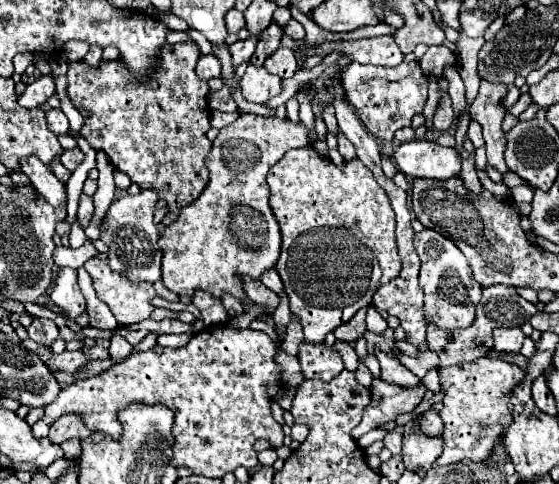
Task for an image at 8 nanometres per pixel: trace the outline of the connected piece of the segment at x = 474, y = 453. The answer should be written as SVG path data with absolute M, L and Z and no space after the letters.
M479 358L477 362L465 362L465 366L451 366L439 370L441 386L445 390L443 410L439 412L445 430L443 430L443 452L437 458L437 466L447 466L461 462L463 458L473 462L483 462L491 456L491 450L501 442L507 426L513 422L509 414L509 394L515 382L521 382L523 370L515 364L503 360Z

